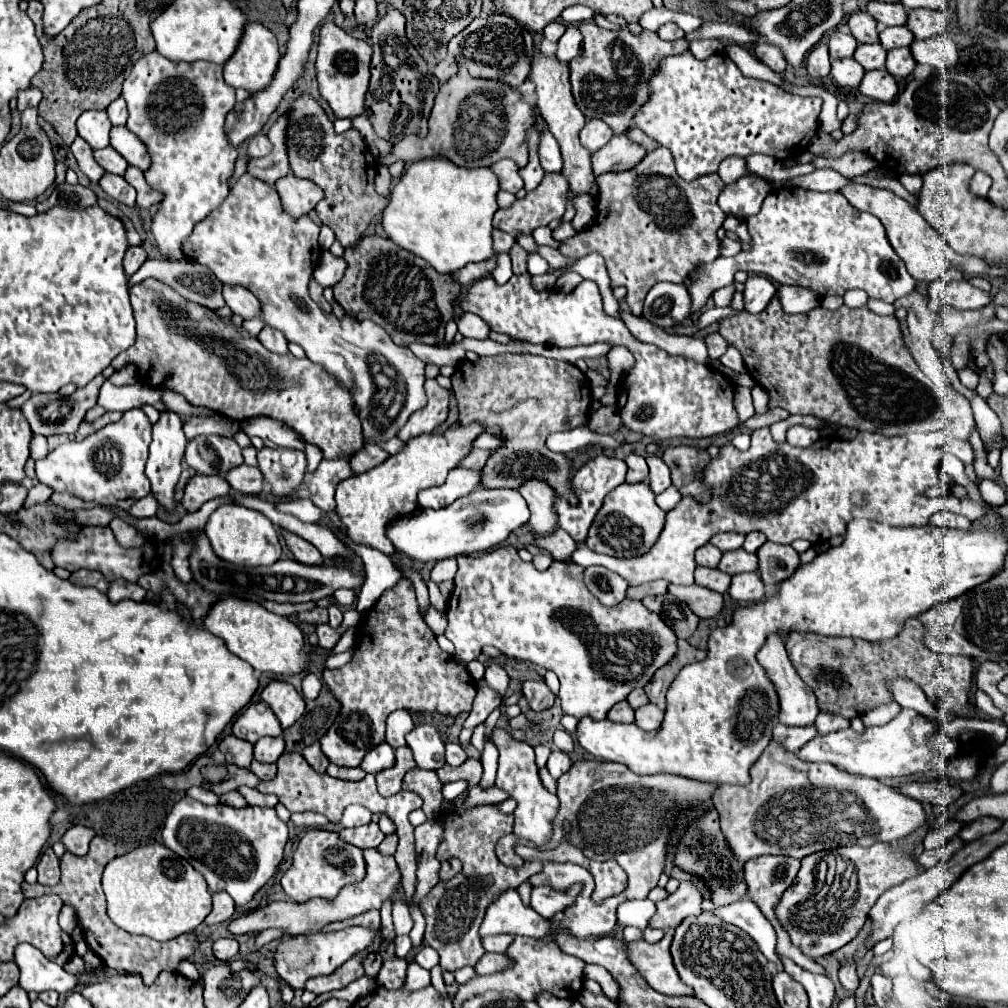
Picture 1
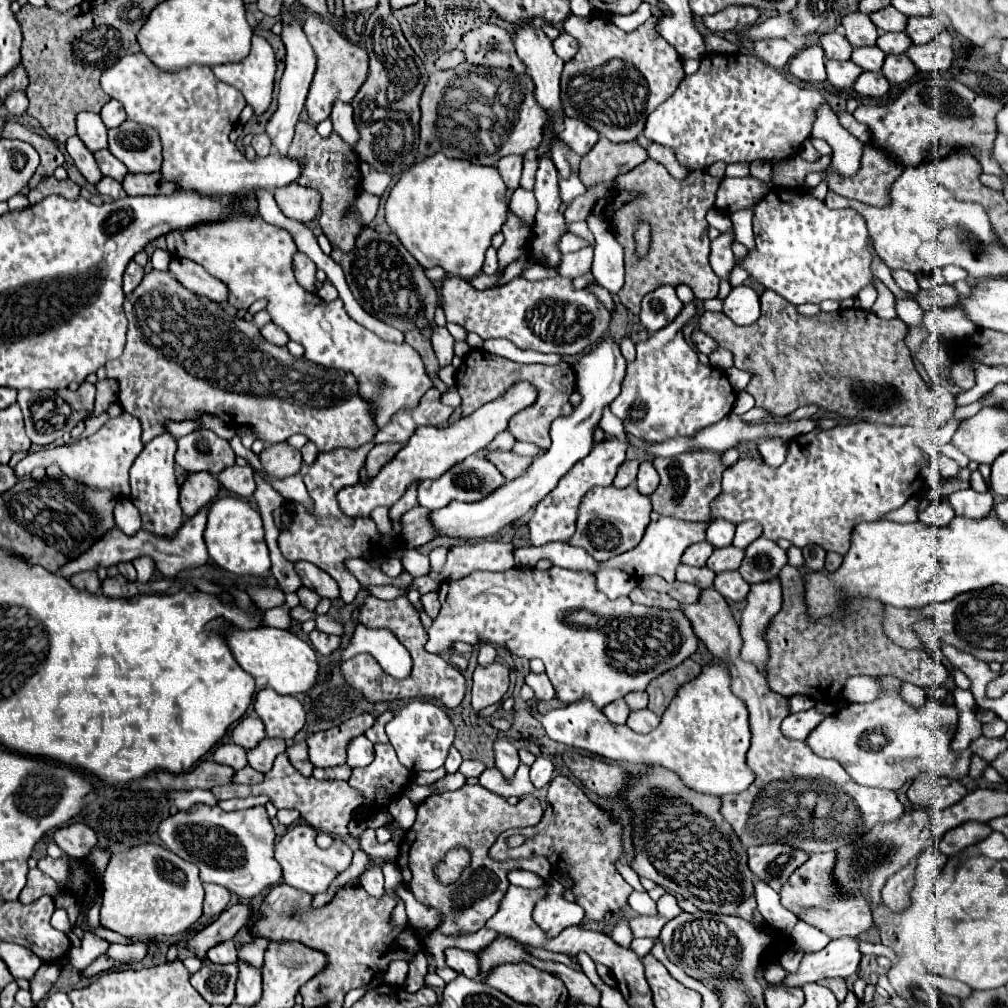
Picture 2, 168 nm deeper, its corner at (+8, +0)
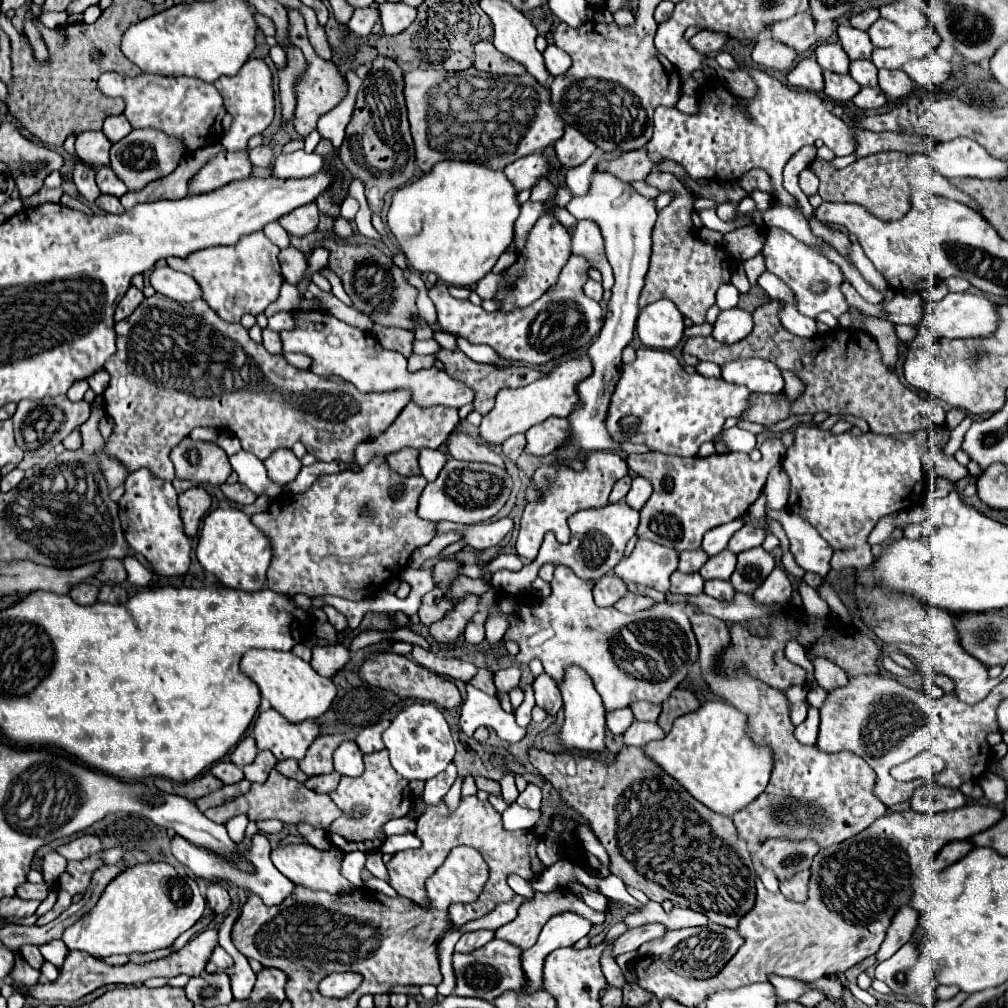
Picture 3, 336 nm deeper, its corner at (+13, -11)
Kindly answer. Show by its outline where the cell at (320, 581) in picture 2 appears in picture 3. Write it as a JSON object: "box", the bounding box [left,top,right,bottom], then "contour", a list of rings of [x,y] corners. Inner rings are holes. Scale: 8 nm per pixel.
{"box":[323,607,347,631],"contour":[[[323,607],[323,611],[327,613],[327,619],[329,619],[329,623],[333,625],[333,629],[335,631],[345,631],[347,629],[347,619],[345,619],[345,615],[341,615],[337,609],[333,609],[333,607]]]}

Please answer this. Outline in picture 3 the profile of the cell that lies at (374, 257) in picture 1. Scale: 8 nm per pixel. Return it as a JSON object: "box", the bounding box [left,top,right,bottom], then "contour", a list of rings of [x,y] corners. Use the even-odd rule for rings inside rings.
{"box":[311,237,417,329],"contour":[[[325,237],[311,245],[311,251],[323,247],[329,251],[327,267],[341,279],[345,293],[351,297],[357,311],[369,315],[373,323],[385,327],[415,329],[417,323],[417,289],[407,283],[403,271],[373,245],[347,245],[335,237]]]}

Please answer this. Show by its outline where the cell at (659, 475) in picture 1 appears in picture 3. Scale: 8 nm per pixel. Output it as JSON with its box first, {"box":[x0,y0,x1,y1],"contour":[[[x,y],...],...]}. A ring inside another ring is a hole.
{"box":[625,477,653,511],"contour":[[[635,477],[631,489],[629,489],[627,497],[625,497],[625,501],[627,501],[629,507],[633,507],[633,509],[639,511],[639,509],[647,503],[651,491],[653,491],[653,489],[651,489],[651,483],[649,483],[647,479],[643,479],[643,477]]]}

